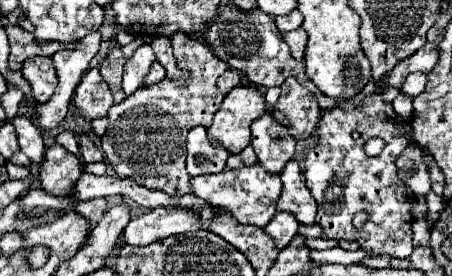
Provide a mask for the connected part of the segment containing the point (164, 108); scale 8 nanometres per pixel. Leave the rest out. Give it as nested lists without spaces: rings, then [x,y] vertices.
[[[175,34],[171,44],[173,50],[179,52],[175,54],[179,66],[191,72],[191,80],[173,82],[165,78],[113,104],[107,114],[109,126],[101,138],[101,148],[117,176],[129,176],[145,188],[163,190],[167,194],[189,194],[191,176],[185,170],[185,138],[193,126],[209,126],[215,110],[219,110],[225,94],[217,88],[217,78],[227,70],[227,64],[193,36]]]

